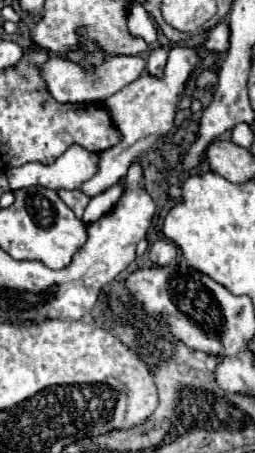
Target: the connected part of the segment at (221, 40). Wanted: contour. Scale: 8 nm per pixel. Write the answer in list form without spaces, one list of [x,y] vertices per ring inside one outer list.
[[[219,22],[217,26],[213,26],[209,30],[209,36],[203,42],[203,46],[207,52],[225,54],[229,50],[229,26],[227,26],[227,22]]]

